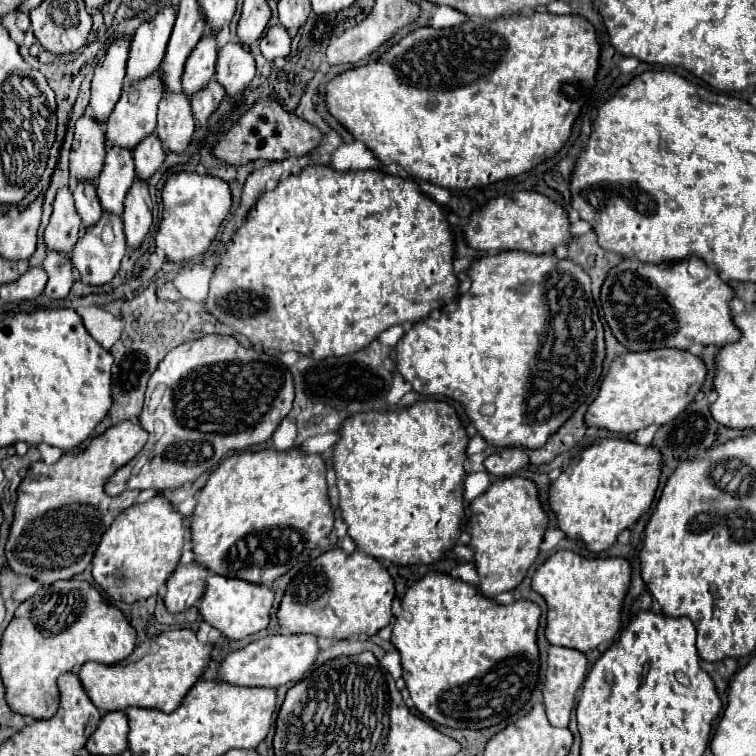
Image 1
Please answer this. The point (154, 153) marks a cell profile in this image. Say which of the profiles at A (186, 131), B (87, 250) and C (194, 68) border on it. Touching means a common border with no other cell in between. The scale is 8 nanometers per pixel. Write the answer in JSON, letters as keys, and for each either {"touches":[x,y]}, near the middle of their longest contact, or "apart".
{"A":{"touches":[160,140]},"B":"apart","C":"apart"}

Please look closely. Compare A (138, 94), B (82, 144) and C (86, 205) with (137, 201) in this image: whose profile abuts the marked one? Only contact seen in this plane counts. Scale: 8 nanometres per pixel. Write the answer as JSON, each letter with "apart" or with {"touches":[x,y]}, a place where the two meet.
{"A":"apart","B":"apart","C":"apart"}

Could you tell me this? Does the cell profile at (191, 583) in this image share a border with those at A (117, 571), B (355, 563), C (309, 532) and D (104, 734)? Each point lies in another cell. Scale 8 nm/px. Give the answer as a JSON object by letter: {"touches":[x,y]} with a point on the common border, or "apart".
{"A":{"touches":[177,562]},"B":"apart","C":{"touches":[194,554]},"D":"apart"}

